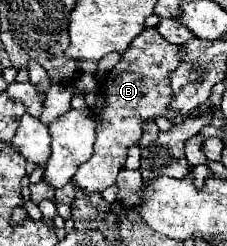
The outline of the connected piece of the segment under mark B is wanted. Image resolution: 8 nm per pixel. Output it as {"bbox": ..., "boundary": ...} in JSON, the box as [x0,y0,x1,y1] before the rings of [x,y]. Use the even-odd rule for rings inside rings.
{"bbox":[73,28,183,194],"boundary":[[[145,28],[131,42],[131,48],[127,48],[121,62],[107,74],[107,78],[101,84],[105,106],[101,110],[95,110],[97,140],[95,140],[93,156],[91,160],[79,166],[73,178],[83,192],[87,194],[103,192],[113,184],[117,172],[123,168],[127,148],[139,142],[141,126],[145,120],[155,120],[155,116],[167,116],[171,124],[183,122],[183,116],[175,116],[167,108],[173,98],[169,86],[169,74],[177,68],[177,64],[179,64],[179,46],[163,40],[157,28]]]}

